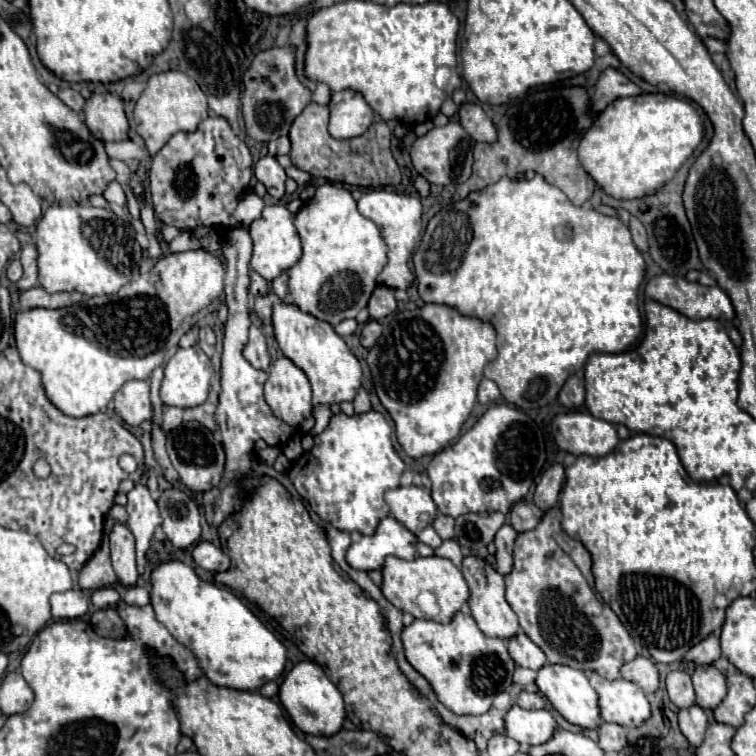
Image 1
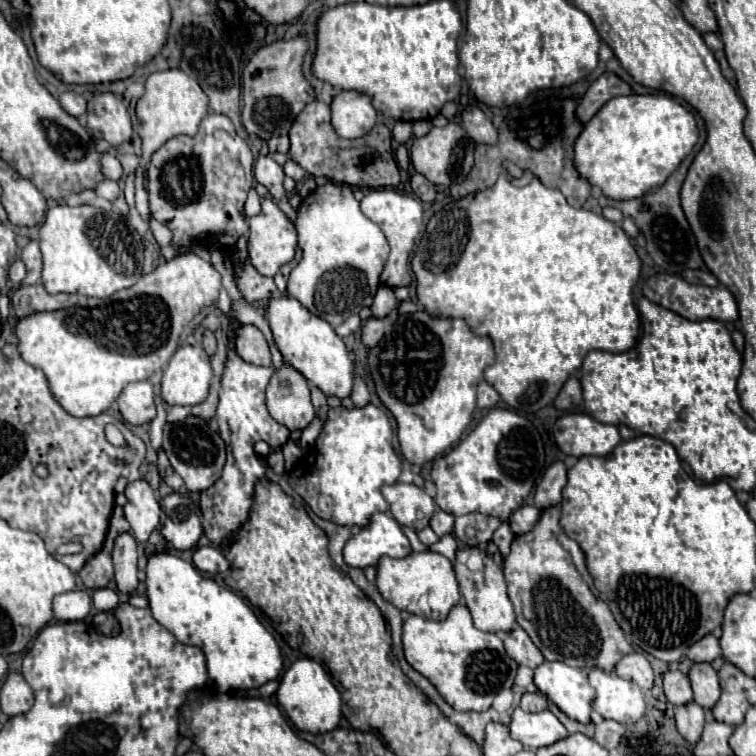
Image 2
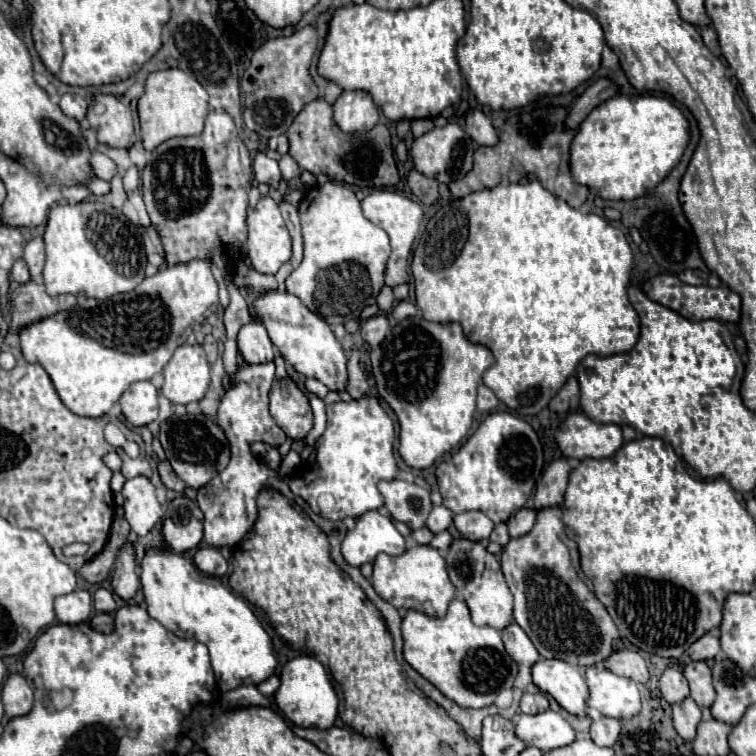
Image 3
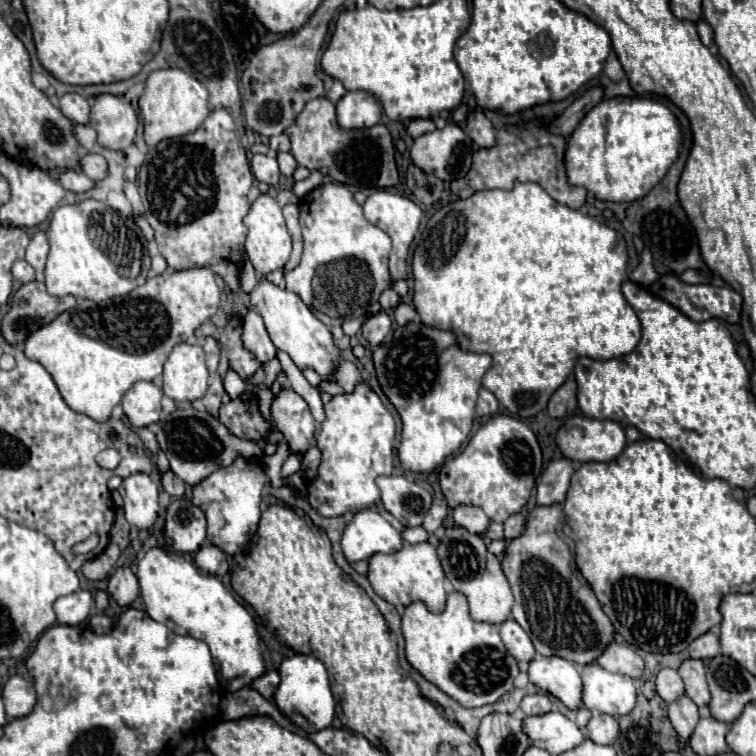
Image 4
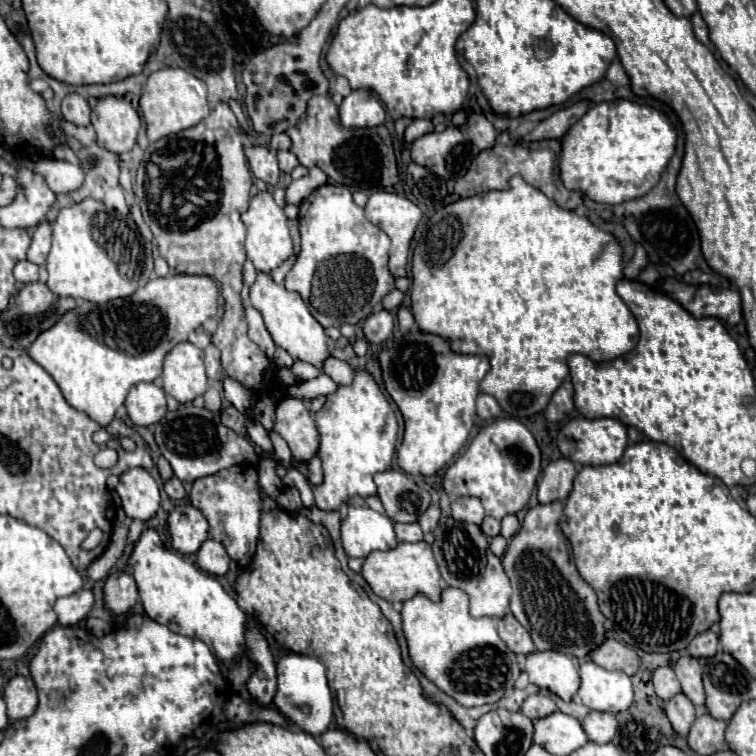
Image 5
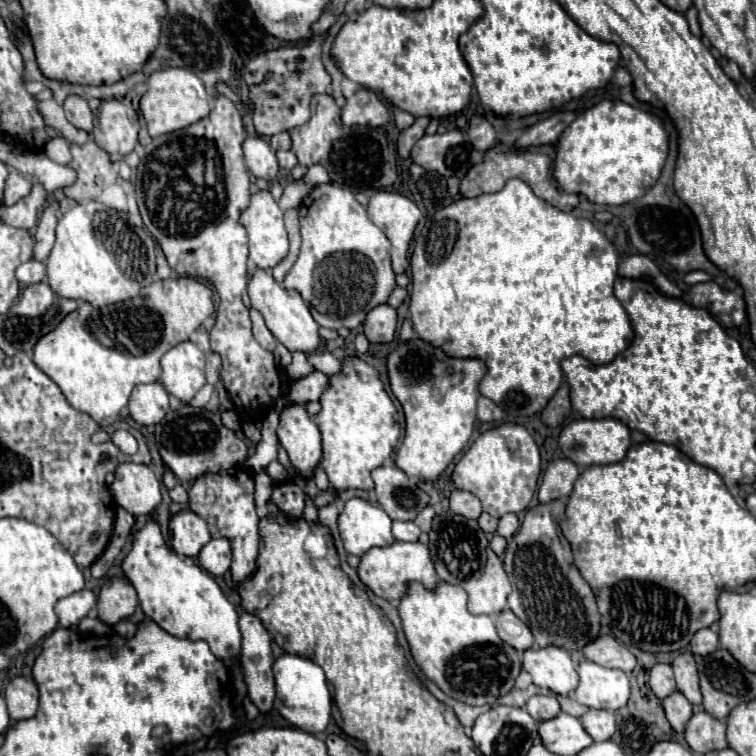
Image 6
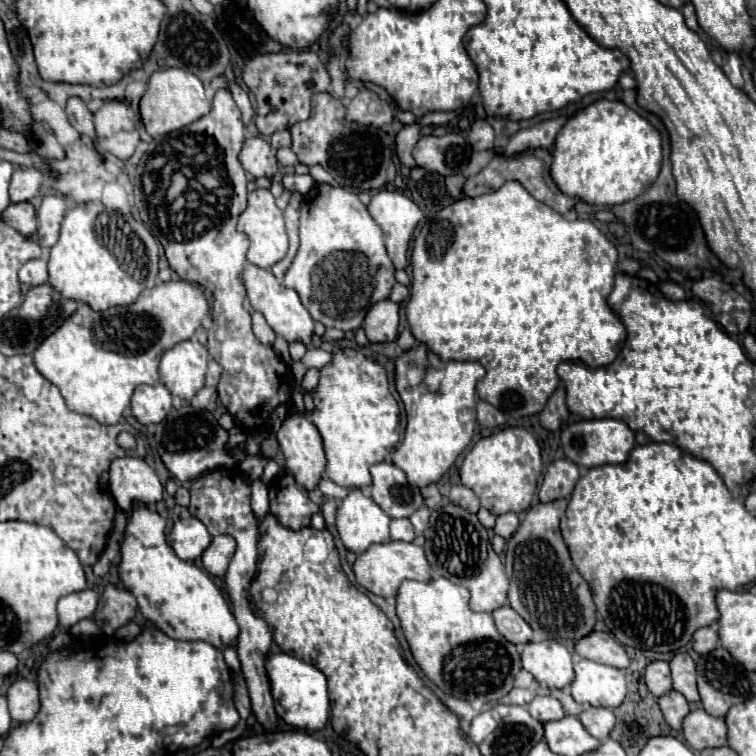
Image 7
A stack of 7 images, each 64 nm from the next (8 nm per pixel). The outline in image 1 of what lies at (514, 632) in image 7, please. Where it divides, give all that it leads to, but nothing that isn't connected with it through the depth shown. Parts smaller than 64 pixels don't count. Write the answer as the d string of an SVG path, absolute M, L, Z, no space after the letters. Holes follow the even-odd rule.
M520 632L518 636L514 636L514 638L508 640L508 652L510 652L512 660L518 666L540 670L542 666L548 664L546 654L524 632Z

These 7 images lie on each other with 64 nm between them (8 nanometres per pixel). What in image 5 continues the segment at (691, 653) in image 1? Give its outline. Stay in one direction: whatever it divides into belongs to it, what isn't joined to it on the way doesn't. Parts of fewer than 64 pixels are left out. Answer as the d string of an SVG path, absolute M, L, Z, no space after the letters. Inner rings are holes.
M706 630L698 634L690 646L688 646L690 656L694 658L712 658L718 652L718 636L712 630Z

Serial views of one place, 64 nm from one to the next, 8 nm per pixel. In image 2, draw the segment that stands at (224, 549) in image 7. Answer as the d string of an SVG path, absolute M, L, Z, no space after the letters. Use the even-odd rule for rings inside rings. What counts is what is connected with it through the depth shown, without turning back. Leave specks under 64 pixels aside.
M198 546L194 552L194 566L208 574L222 574L230 568L224 554L214 546Z

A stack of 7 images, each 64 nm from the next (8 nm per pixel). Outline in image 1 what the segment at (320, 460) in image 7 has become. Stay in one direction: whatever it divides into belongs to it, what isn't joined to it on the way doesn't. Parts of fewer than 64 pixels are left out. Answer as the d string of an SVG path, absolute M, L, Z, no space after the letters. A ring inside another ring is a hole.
M278 356L270 362L264 398L272 412L290 426L298 426L312 416L310 382L304 370L286 356Z

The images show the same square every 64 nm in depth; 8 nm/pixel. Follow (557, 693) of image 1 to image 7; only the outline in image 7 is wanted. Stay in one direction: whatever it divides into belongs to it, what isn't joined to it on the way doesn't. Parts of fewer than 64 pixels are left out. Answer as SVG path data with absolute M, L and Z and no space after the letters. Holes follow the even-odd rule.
M556 640L532 642L522 650L522 668L528 670L540 686L550 690L566 688L574 680L572 654Z

